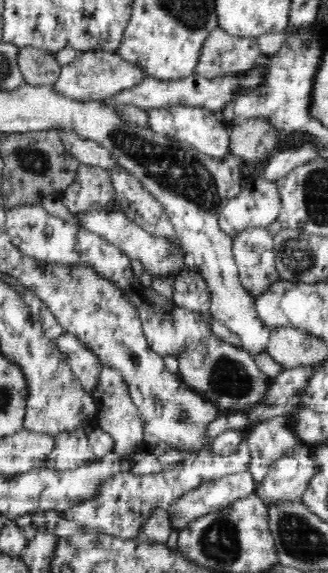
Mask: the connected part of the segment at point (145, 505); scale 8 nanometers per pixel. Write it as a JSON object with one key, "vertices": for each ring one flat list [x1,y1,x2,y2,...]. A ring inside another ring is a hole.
{"vertices":[[244,440,239,444,236,452,233,452,228,456,218,456,212,453,202,456,188,456,186,460,176,463,173,467,162,469,160,472,152,474,137,474,123,470,120,474,112,476,108,482,102,484,100,492,94,498,83,500,82,503,77,504,75,507,69,508,65,511,44,511,30,515,20,516,16,518,16,525,18,525,28,540,32,539,38,533,53,534,56,537,70,537,72,534,82,533,111,533,112,536,134,539,136,537,142,537,141,526,146,520,146,517,151,515,151,512,156,507,162,507,166,509,175,501,181,494,188,492,200,486,203,482,218,479,222,476,226,476,229,473,236,473,237,471,243,471,248,469,252,455,248,448,248,442]]}

